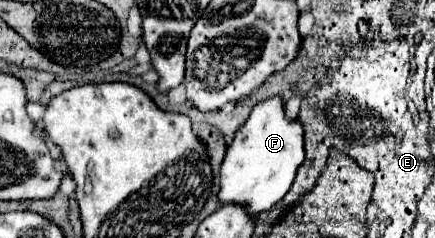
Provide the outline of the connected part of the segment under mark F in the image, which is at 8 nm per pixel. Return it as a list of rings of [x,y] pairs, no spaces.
[[[279,95],[257,103],[241,129],[235,133],[225,161],[221,165],[221,203],[245,203],[251,215],[271,209],[291,189],[297,169],[305,161],[303,125],[299,119],[287,119],[285,103]]]

